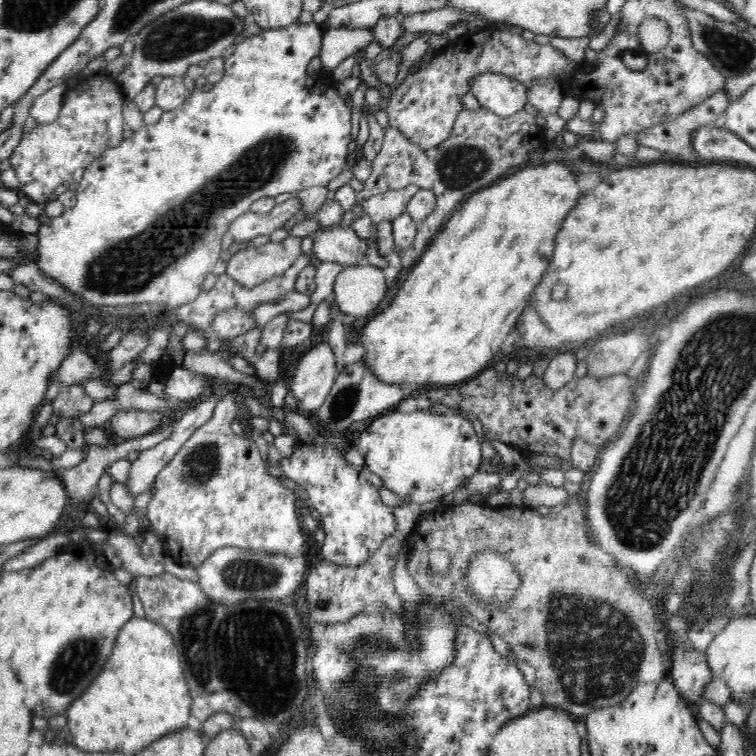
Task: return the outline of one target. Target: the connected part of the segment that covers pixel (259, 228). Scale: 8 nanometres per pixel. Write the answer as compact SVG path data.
M293 195L282 203L276 203L267 214L248 210L230 223L222 237L221 247L226 253L232 243L250 241L252 238L264 236L264 234L270 235L276 228L281 228L286 220L290 220L294 214L298 213L300 208L302 208L300 197Z

